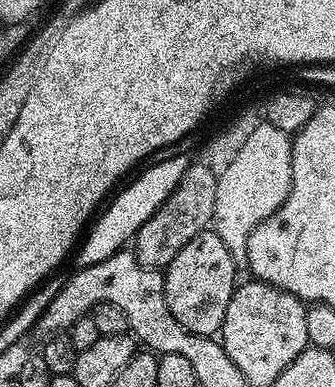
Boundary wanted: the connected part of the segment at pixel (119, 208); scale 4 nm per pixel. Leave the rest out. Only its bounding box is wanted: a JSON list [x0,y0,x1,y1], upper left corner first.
[75,155,190,266]

